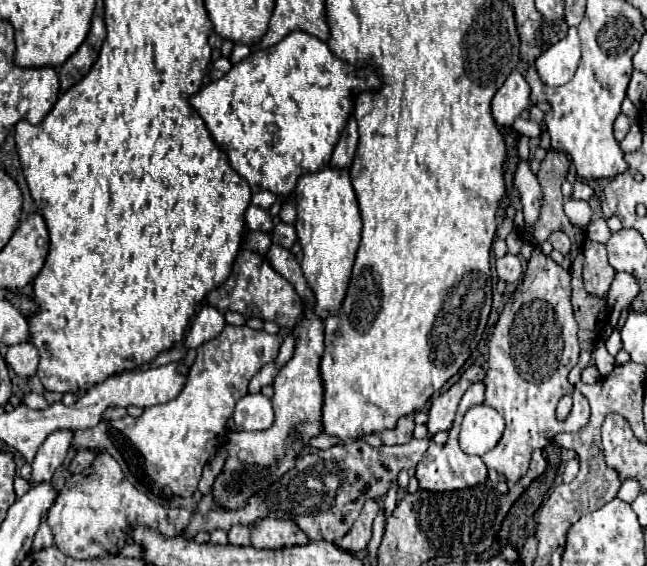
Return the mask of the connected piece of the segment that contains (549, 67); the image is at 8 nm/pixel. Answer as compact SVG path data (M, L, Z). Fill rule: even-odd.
M569 27L567 37L549 47L535 61L537 73L543 83L567 83L573 79L577 71L577 63L581 57L581 43L575 27Z

